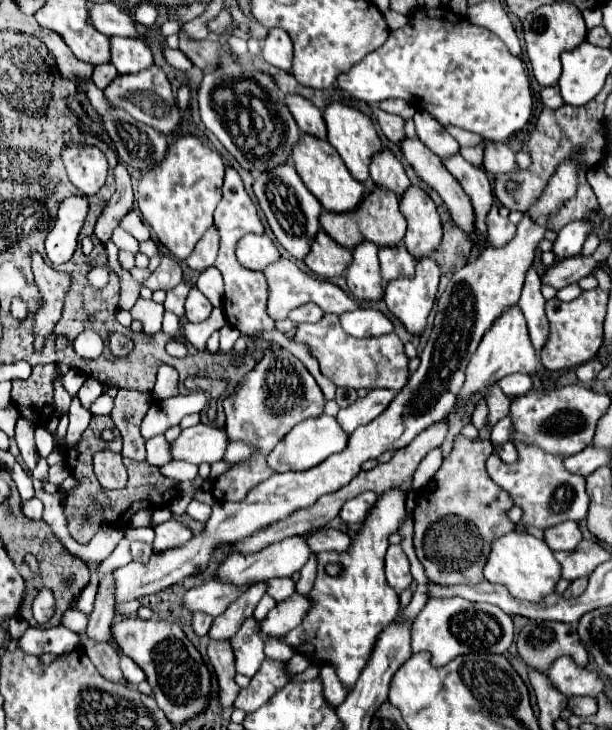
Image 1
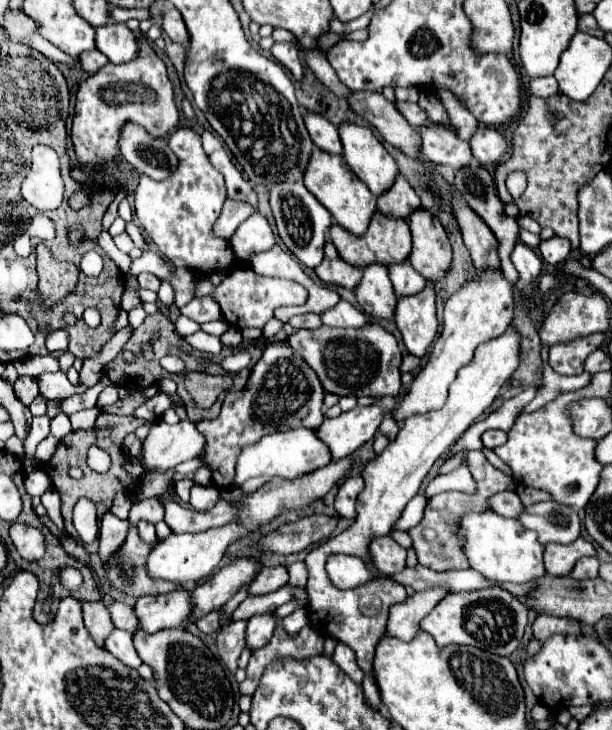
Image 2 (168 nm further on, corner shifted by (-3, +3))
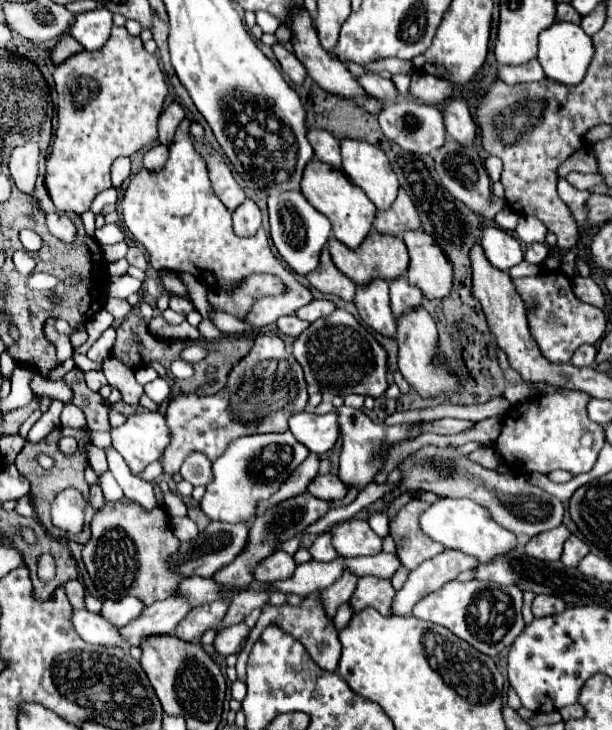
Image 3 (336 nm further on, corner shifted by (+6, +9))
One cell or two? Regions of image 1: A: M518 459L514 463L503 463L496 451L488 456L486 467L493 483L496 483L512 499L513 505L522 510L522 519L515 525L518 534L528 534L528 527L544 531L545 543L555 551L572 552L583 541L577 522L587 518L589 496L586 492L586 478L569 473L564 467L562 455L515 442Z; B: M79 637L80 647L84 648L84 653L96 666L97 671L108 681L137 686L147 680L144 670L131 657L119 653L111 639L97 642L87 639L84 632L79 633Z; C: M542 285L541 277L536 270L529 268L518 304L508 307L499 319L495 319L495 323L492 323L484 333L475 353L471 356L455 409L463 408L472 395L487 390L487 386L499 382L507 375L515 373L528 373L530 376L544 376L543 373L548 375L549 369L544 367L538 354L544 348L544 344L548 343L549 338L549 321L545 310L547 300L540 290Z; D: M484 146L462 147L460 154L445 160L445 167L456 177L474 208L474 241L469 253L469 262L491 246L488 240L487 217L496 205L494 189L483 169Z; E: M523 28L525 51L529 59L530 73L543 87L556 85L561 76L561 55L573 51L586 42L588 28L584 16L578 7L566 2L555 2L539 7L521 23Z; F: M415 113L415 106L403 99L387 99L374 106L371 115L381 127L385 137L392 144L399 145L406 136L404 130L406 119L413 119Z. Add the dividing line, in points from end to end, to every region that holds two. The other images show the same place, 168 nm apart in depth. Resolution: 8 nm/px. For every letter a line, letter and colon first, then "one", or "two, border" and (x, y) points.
A: two, border (576, 522), (565, 520), (558, 525), (548, 527), (544, 531)
B: two, border (121, 654), (119, 656), (119, 669), (129, 684)
C: two, border (518, 304), (527, 326), (528, 338), (531, 345), (538, 352)
D: two, border (458, 154), (473, 165), (482, 168)
E: one
F: two, border (375, 106), (386, 112), (397, 114), (405, 120)

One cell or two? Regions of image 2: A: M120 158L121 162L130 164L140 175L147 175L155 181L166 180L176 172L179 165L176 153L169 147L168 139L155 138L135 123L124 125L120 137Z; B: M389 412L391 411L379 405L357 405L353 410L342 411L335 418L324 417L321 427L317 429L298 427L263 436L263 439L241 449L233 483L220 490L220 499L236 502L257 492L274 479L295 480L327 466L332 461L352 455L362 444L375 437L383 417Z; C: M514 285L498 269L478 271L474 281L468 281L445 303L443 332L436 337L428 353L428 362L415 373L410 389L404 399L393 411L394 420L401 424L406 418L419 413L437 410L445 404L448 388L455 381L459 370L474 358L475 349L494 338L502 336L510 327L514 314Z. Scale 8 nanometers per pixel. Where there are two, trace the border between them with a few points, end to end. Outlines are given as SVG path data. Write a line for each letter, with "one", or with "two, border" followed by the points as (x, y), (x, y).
A: one
B: two, border (314, 429), (314, 433), (326, 446), (332, 460)
C: one

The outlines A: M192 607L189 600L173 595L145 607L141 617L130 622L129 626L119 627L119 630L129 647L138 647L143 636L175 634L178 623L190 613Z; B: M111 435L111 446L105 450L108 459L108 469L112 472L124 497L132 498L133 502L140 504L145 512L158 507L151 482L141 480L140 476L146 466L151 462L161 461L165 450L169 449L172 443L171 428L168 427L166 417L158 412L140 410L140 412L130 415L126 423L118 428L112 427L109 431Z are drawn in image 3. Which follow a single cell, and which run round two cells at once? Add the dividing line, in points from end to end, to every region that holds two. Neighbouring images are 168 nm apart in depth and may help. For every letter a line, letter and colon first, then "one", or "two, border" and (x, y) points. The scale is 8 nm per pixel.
A: one
B: two, border (112, 447), (121, 455), (129, 470), (136, 477)

